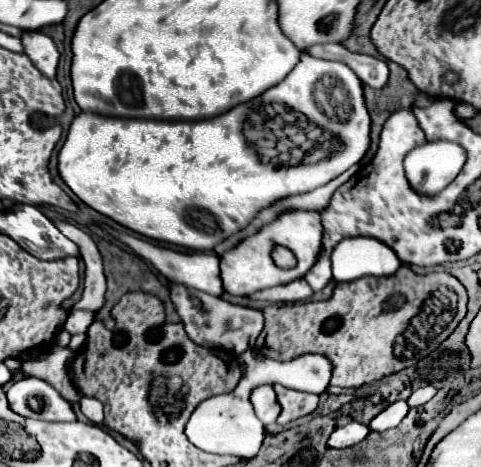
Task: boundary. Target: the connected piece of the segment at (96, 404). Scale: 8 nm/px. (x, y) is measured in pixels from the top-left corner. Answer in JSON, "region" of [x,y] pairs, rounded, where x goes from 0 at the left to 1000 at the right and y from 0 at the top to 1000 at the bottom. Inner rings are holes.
{"region":[[[170,850],[166,854],[166,872],[170,872],[170,884],[191,901],[191,906],[212,906],[212,863],[195,850]]]}

